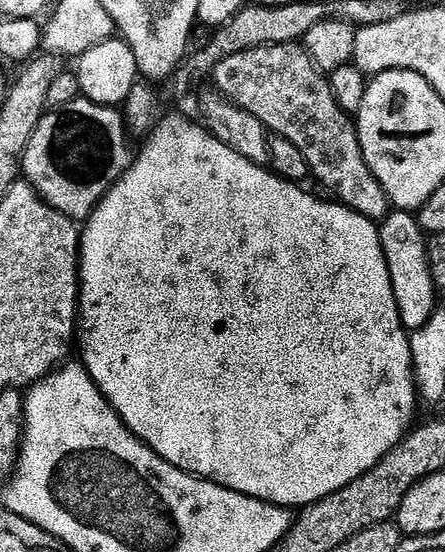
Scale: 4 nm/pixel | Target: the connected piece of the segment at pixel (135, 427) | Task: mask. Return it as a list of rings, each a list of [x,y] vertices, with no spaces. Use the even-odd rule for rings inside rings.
[[[171,113],[171,114],[169,114],[169,115],[168,115],[168,117],[163,117],[163,118],[162,118],[162,117],[163,117],[163,116],[160,116],[160,117],[159,117],[159,118],[158,118],[158,121],[157,121],[157,124],[156,124],[156,125],[155,125],[155,126],[154,126],[154,128],[152,128],[152,130],[151,130],[151,132],[150,132],[150,134],[149,134],[149,136],[148,136],[148,137],[147,137],[147,138],[146,138],[146,140],[144,140],[144,141],[147,141],[147,140],[148,140],[148,141],[147,141],[147,142],[145,142],[145,143],[144,143],[144,145],[143,145],[143,150],[141,150],[141,151],[140,151],[140,153],[139,153],[139,150],[138,150],[138,153],[137,153],[137,156],[136,156],[136,157],[135,157],[135,158],[134,158],[134,160],[132,160],[132,162],[131,162],[131,165],[130,165],[130,166],[129,166],[129,168],[128,168],[128,169],[127,169],[127,172],[126,172],[126,173],[124,173],[124,174],[123,174],[123,176],[122,176],[122,177],[120,177],[120,178],[119,178],[119,182],[118,182],[118,183],[117,183],[117,184],[115,184],[115,186],[113,186],[113,187],[112,187],[112,188],[111,188],[111,190],[109,190],[109,192],[108,192],[108,193],[107,193],[107,196],[106,196],[106,197],[104,197],[104,198],[103,198],[103,200],[102,200],[102,201],[100,201],[100,202],[99,202],[99,206],[98,206],[98,207],[97,207],[97,208],[95,208],[95,209],[94,209],[94,211],[93,211],[93,212],[92,212],[92,213],[91,213],[91,215],[90,215],[90,217],[88,217],[88,218],[87,218],[87,220],[86,220],[86,222],[85,222],[85,224],[84,224],[84,225],[83,225],[83,226],[82,226],[82,229],[81,229],[81,236],[80,236],[80,238],[79,238],[79,267],[78,267],[78,271],[79,271],[79,303],[78,303],[78,306],[77,306],[77,349],[80,349],[80,351],[81,351],[81,352],[83,352],[83,357],[81,357],[81,363],[82,363],[82,364],[83,364],[83,366],[84,366],[84,367],[86,367],[86,369],[87,369],[87,374],[88,374],[88,375],[89,375],[89,376],[90,376],[90,377],[91,377],[91,378],[92,378],[92,379],[93,379],[93,383],[94,383],[94,384],[95,384],[95,386],[97,386],[97,387],[98,387],[98,389],[100,389],[100,390],[101,390],[101,391],[102,391],[102,393],[103,393],[103,397],[104,397],[104,398],[105,398],[105,399],[106,399],[106,401],[107,401],[107,402],[109,402],[109,403],[110,403],[110,404],[111,404],[111,407],[112,407],[112,409],[114,409],[114,411],[115,411],[115,414],[117,414],[117,415],[118,415],[118,416],[119,416],[119,418],[120,418],[120,420],[122,420],[122,421],[123,421],[123,424],[124,424],[124,425],[126,425],[126,427],[127,427],[127,430],[129,430],[129,431],[130,431],[130,433],[131,433],[131,434],[133,434],[133,435],[134,435],[134,437],[138,437],[138,438],[139,438],[139,440],[140,440],[140,441],[144,441],[144,443],[146,443],[146,445],[148,445],[148,447],[150,447],[150,448],[151,448],[151,449],[152,449],[152,451],[154,451],[154,453],[156,453],[156,455],[157,455],[157,456],[158,456],[158,457],[160,457],[160,458],[161,458],[161,459],[165,459],[165,460],[166,460],[166,461],[167,461],[167,462],[169,462],[169,463],[170,463],[170,464],[171,464],[171,465],[176,465],[176,467],[177,467],[177,468],[179,468],[179,469],[183,469],[183,470],[185,470],[185,472],[187,472],[187,473],[191,473],[191,474],[193,474],[193,476],[195,476],[195,477],[201,477],[201,478],[203,478],[203,480],[204,480],[204,481],[212,481],[212,482],[213,482],[213,483],[217,483],[217,484],[218,484],[218,485],[223,485],[223,486],[224,486],[224,487],[226,487],[226,488],[227,488],[227,489],[232,489],[232,490],[233,490],[233,491],[237,491],[237,492],[238,492],[238,493],[243,493],[243,494],[244,494],[244,495],[245,495],[245,496],[246,496],[246,497],[255,497],[255,498],[257,498],[257,500],[258,500],[258,501],[265,501],[265,502],[267,502],[267,504],[269,504],[269,505],[277,505],[277,506],[280,506],[280,507],[292,507],[292,506],[291,506],[291,505],[295,505],[295,506],[294,506],[294,507],[302,507],[302,506],[304,506],[304,505],[312,505],[312,504],[313,504],[313,503],[317,503],[317,502],[318,502],[318,501],[320,501],[320,500],[321,500],[321,499],[325,499],[325,498],[326,498],[326,497],[328,497],[328,496],[329,496],[329,495],[333,495],[333,494],[334,494],[334,493],[336,493],[336,492],[337,492],[337,491],[341,491],[341,487],[345,487],[345,486],[346,486],[346,485],[348,485],[348,484],[349,484],[349,483],[353,483],[353,479],[357,479],[357,478],[358,478],[358,477],[360,477],[360,476],[361,476],[361,475],[365,475],[365,474],[366,474],[366,473],[367,473],[367,472],[369,472],[369,471],[370,471],[370,469],[372,469],[372,468],[373,468],[373,467],[374,467],[374,465],[376,465],[376,464],[377,464],[377,463],[378,463],[378,462],[379,462],[379,461],[380,461],[380,459],[382,459],[382,458],[383,458],[383,456],[385,456],[385,455],[386,455],[386,453],[387,453],[387,452],[389,452],[389,450],[390,450],[390,449],[396,449],[396,447],[397,447],[397,446],[398,446],[398,445],[400,445],[400,444],[401,444],[401,443],[402,443],[402,442],[403,442],[403,438],[404,438],[404,437],[406,437],[406,436],[407,436],[407,434],[408,434],[408,432],[409,432],[409,430],[410,430],[410,429],[411,429],[411,428],[412,428],[412,425],[413,425],[413,422],[414,422],[414,421],[415,421],[415,420],[416,420],[416,418],[415,418],[415,419],[414,419],[414,417],[415,417],[415,401],[416,401],[416,402],[417,402],[417,388],[416,388],[416,382],[415,382],[415,371],[414,371],[414,359],[413,359],[413,355],[412,355],[412,354],[411,354],[411,338],[410,338],[410,336],[409,336],[409,333],[408,333],[408,330],[406,330],[406,329],[404,329],[404,328],[403,328],[403,320],[402,320],[402,319],[401,319],[401,315],[400,315],[400,314],[399,314],[399,308],[398,308],[398,307],[397,307],[397,299],[396,299],[396,298],[395,298],[395,296],[394,296],[394,295],[393,295],[393,283],[392,283],[392,282],[391,282],[391,276],[390,276],[390,275],[389,275],[389,267],[388,267],[388,266],[387,266],[387,260],[386,260],[386,259],[385,259],[385,255],[384,255],[384,254],[383,254],[383,248],[382,248],[382,247],[381,247],[381,239],[380,239],[380,238],[379,238],[379,225],[378,225],[378,224],[376,224],[376,222],[374,222],[374,221],[370,221],[370,219],[369,219],[369,218],[368,218],[368,217],[363,217],[363,216],[362,216],[362,215],[360,215],[360,213],[354,213],[354,211],[352,211],[352,209],[349,209],[349,208],[347,208],[347,206],[346,206],[346,205],[344,205],[344,204],[342,204],[342,203],[336,203],[336,202],[335,202],[335,201],[334,201],[334,200],[331,200],[331,199],[327,199],[327,200],[328,200],[328,201],[318,201],[318,199],[317,199],[317,198],[315,198],[315,197],[314,197],[314,195],[313,195],[313,194],[311,194],[311,193],[306,193],[306,191],[305,191],[305,190],[303,190],[303,187],[300,187],[300,186],[299,186],[299,185],[298,185],[298,184],[296,184],[296,182],[293,182],[293,181],[285,181],[285,180],[283,180],[283,178],[282,178],[282,177],[278,177],[278,175],[277,175],[277,174],[276,174],[276,173],[274,173],[274,172],[273,172],[273,171],[272,171],[272,170],[271,170],[271,169],[270,169],[270,168],[267,168],[267,167],[264,167],[264,166],[262,166],[262,165],[255,165],[255,164],[254,164],[254,163],[252,163],[252,161],[250,161],[250,160],[249,160],[249,159],[245,159],[245,158],[244,158],[244,157],[242,157],[242,156],[241,156],[241,154],[239,154],[239,153],[238,153],[238,152],[237,152],[237,151],[233,151],[233,147],[229,147],[229,146],[228,146],[228,145],[226,145],[226,144],[225,144],[225,143],[221,143],[221,142],[220,142],[220,141],[219,141],[219,140],[218,140],[218,139],[216,139],[216,138],[215,138],[215,136],[214,136],[214,135],[212,135],[212,133],[210,133],[210,132],[209,132],[209,131],[208,131],[208,130],[207,130],[207,129],[206,129],[206,128],[204,128],[204,126],[203,126],[203,125],[202,125],[202,124],[199,124],[199,123],[196,123],[196,125],[194,125],[194,123],[193,123],[193,122],[191,122],[191,121],[190,121],[190,119],[189,119],[189,118],[187,118],[187,117],[178,117],[178,115],[177,115],[177,114],[175,114],[175,113]]]

